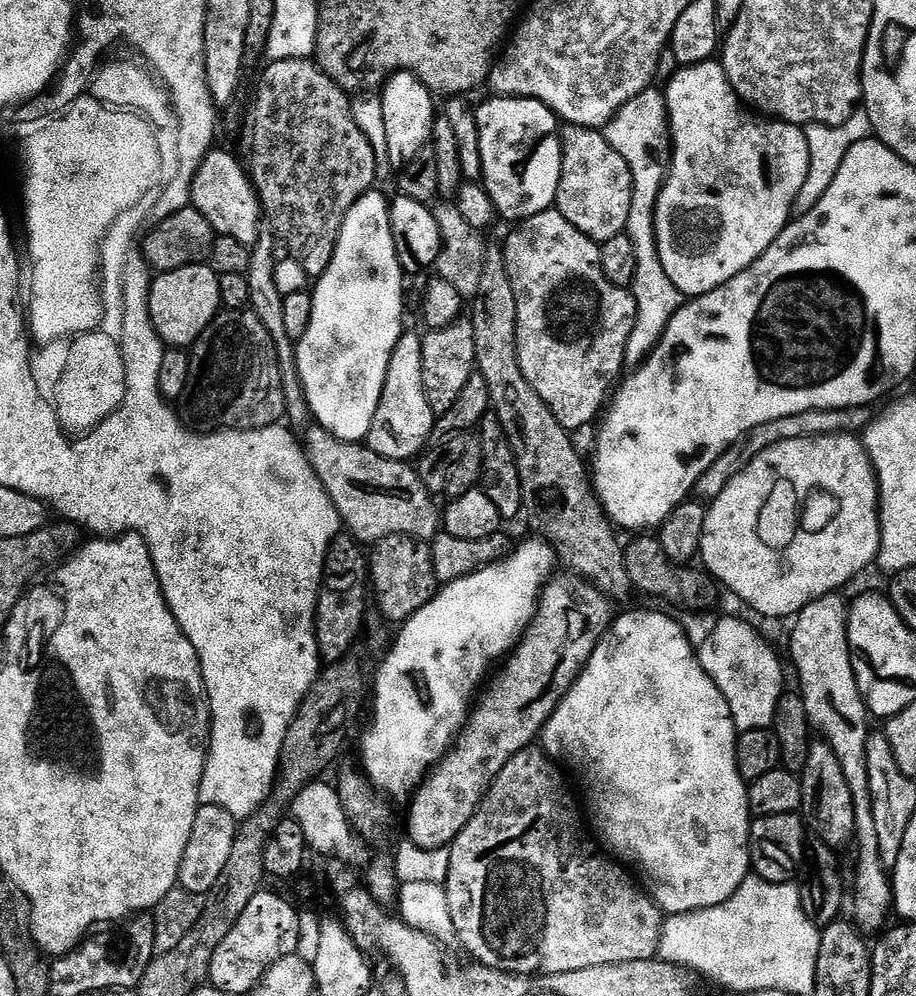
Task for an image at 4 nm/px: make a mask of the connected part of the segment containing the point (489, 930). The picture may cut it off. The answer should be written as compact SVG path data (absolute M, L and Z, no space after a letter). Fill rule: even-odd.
M525 750L516 753L510 762L506 762L503 770L497 774L495 782L488 789L475 816L459 832L458 838L452 841L448 877L444 887L448 898L450 916L454 922L454 930L459 943L476 960L481 960L488 970L496 969L500 972L516 973L529 978L569 974L571 971L585 970L594 966L606 966L612 963L635 962L639 959L651 960L657 955L662 929L662 913L652 901L651 896L643 887L636 888L636 884L627 876L629 873L615 859L609 858L599 847L595 848L584 837L584 828L580 825L580 816L564 789L564 780L560 777L561 769L540 750Z

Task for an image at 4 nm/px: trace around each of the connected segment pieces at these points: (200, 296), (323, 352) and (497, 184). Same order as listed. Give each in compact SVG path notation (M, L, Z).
M204 262L161 272L153 279L152 289L148 291L148 317L165 345L188 350L199 340L222 311L220 282L215 269Z
M379 190L367 192L344 215L344 221L336 233L336 249L330 266L315 281L316 292L311 293L312 313L304 337L295 345L296 372L304 387L311 419L331 436L345 440L347 444L367 441L368 431L374 422L382 390L386 386L386 374L390 370L390 358L394 346L406 331L404 325L404 267L398 262L394 246L394 234L390 226L390 200Z
M515 98L493 99L492 117L479 125L481 166L483 179L488 179L488 196L495 204L497 213L512 222L529 220L534 214L549 211L555 205L558 182L562 178L564 146L561 133L556 132L558 118L542 102Z

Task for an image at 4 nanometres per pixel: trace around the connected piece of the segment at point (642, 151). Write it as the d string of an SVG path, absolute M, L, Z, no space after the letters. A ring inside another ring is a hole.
M645 90L635 96L621 112L613 118L606 129L606 139L610 146L630 166L632 175L632 201L630 218L626 234L634 246L636 255L636 277L632 279L630 289L636 299L636 325L634 334L626 350L626 361L629 365L639 366L652 354L660 337L668 329L672 315L682 307L682 297L676 287L666 278L662 270L660 255L656 249L656 203L668 175L670 163L670 133L668 131L668 110L664 106L664 97L659 91Z

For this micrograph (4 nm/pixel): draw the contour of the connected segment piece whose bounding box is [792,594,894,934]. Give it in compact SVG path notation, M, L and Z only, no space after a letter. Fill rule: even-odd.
M843 595L823 596L798 613L792 628L792 664L800 679L798 695L802 701L809 725L816 728L821 737L838 754L842 774L854 798L856 846L859 846L858 874L856 876L856 898L854 916L857 927L866 934L878 931L888 920L894 901L893 885L882 862L878 846L877 824L873 816L869 778L867 770L867 742L870 735L868 720L870 713L864 705L862 694L852 665L848 649L848 609Z

